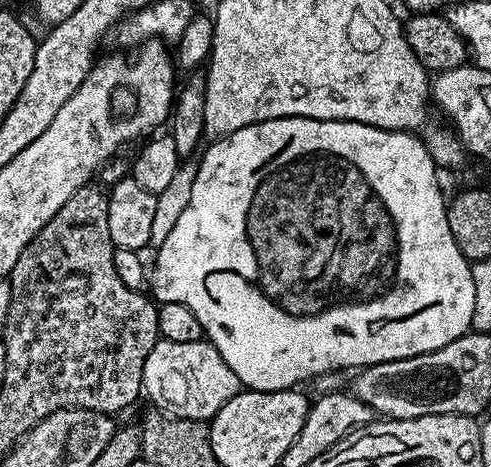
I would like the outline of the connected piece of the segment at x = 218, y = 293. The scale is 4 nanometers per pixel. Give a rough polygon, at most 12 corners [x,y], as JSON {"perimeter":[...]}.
{"perimeter":[[423,138],[203,148],[150,291],[249,391],[469,334]]}

